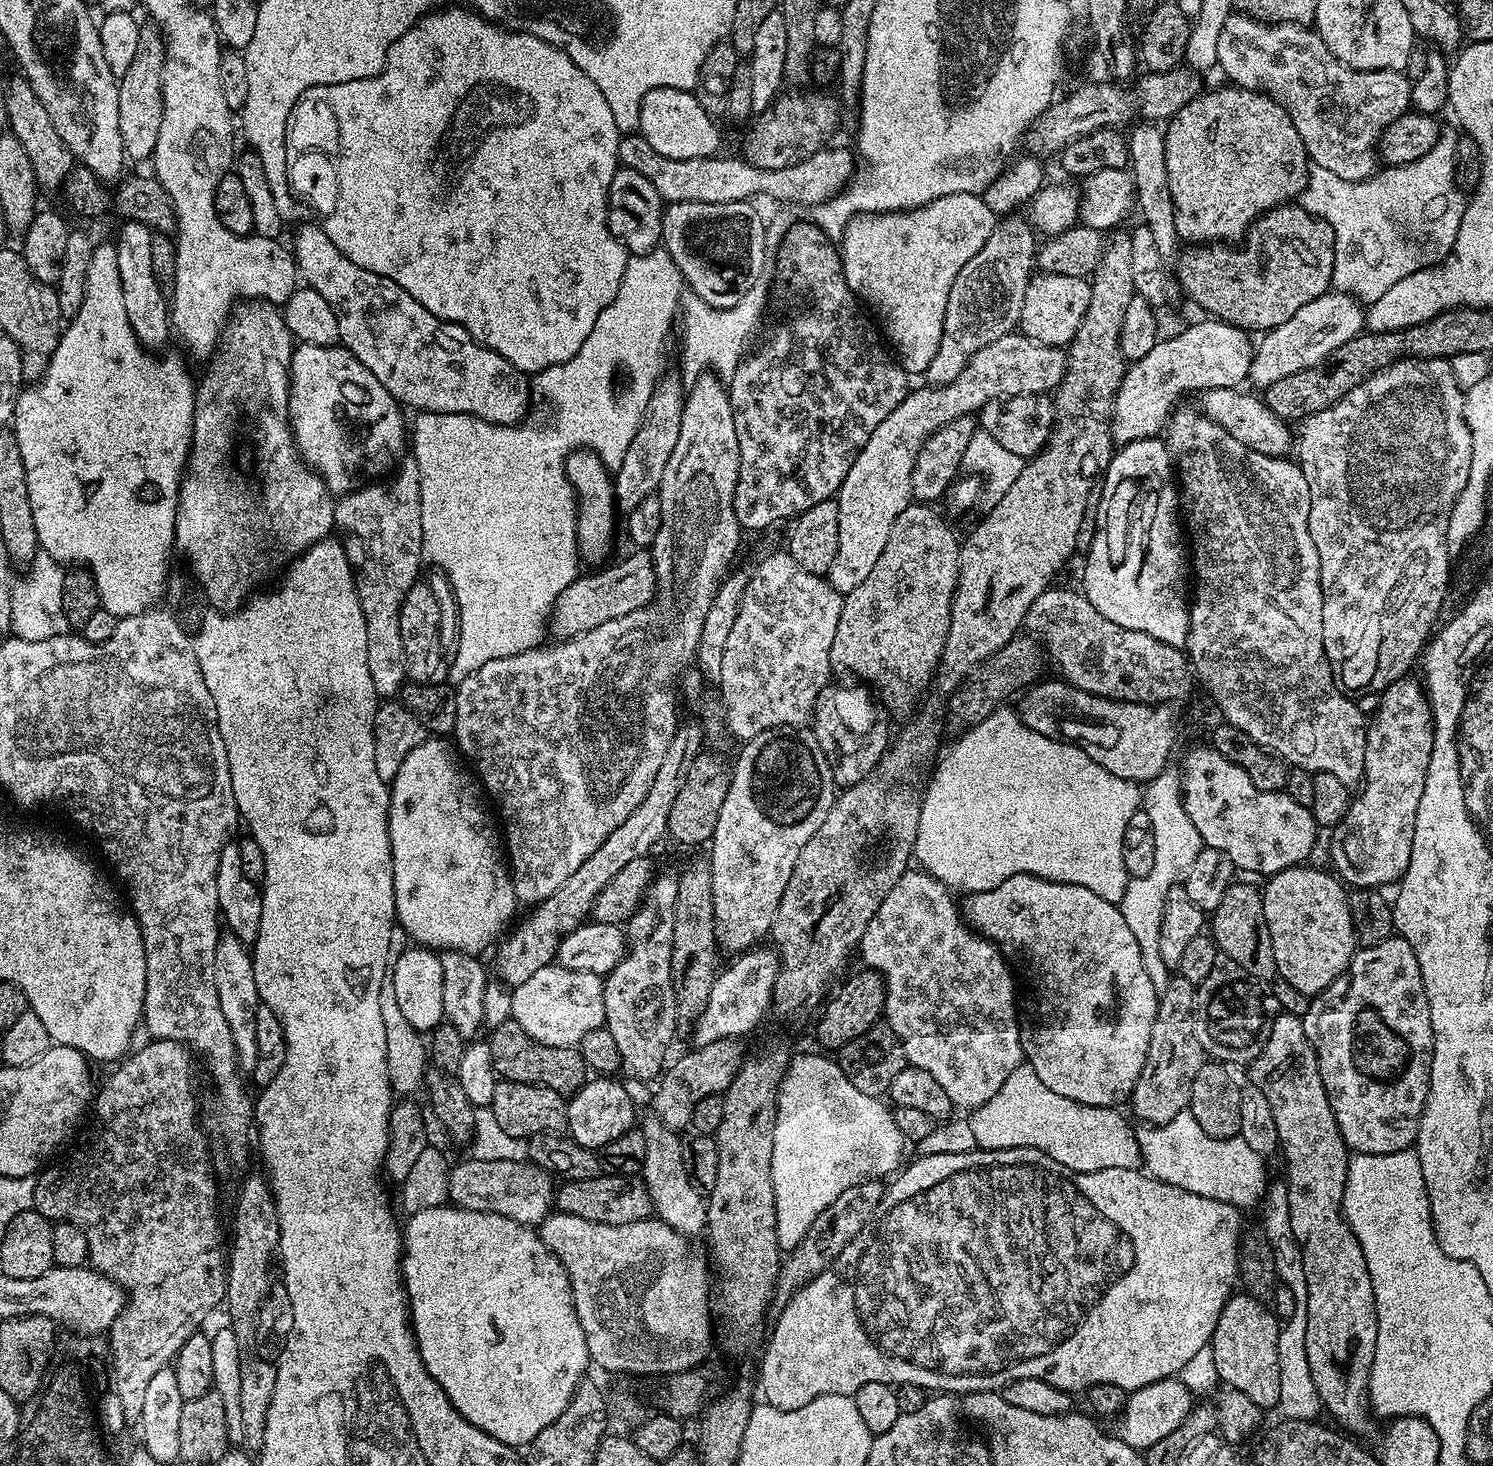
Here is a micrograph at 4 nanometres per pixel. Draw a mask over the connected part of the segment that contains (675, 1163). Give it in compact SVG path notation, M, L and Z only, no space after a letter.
M649 1118L642 1124L646 1138L646 1158L642 1179L652 1199L655 1219L661 1220L682 1235L695 1238L705 1231L708 1223L708 1205L699 1188L692 1183L684 1165L684 1144L673 1129L667 1128L661 1120Z

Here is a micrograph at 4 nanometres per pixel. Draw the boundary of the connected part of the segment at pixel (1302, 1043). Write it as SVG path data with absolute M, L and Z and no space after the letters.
M1280 1012L1273 1019L1267 1034L1261 1052L1247 1069L1247 1079L1258 1090L1262 1090L1262 1094L1266 1094L1266 1102L1270 1102L1270 1111L1278 1126L1279 1151L1284 1152L1284 1160L1288 1163L1286 1183L1289 1190L1290 1225L1301 1248L1306 1272L1306 1359L1310 1361L1310 1378L1314 1378L1323 1411L1329 1412L1341 1429L1360 1428L1370 1417L1368 1375L1376 1349L1376 1299L1374 1286L1370 1282L1370 1270L1366 1270L1366 1254L1362 1254L1358 1238L1354 1238L1350 1226L1344 1220L1344 1191L1350 1149L1344 1144L1334 1110L1323 1088L1316 1052L1306 1038L1303 1019L1288 1012Z

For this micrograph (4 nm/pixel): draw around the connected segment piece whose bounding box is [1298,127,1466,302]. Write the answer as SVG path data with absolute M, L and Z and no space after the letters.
M1445 127L1441 131L1438 142L1434 142L1418 162L1397 164L1377 171L1369 180L1347 180L1338 178L1331 170L1312 164L1308 170L1308 181L1304 191L1298 197L1300 207L1316 217L1325 220L1334 230L1334 274L1332 275L1332 288L1338 292L1347 292L1361 302L1371 302L1382 298L1394 282L1398 282L1402 274L1413 269L1425 267L1426 260L1420 252L1392 252L1392 224L1400 236L1405 236L1410 243L1420 243L1420 248L1428 252L1434 260L1448 255L1454 246L1458 226L1462 222L1465 193L1456 182L1456 138L1455 127Z

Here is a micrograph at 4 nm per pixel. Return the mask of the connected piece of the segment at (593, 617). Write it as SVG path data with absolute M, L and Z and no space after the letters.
M632 550L625 560L618 561L613 568L604 568L589 576L577 575L576 580L570 582L570 586L566 586L557 598L546 628L556 635L553 637L557 641L569 640L586 630L594 630L594 626L602 626L602 622L610 622L614 618L622 618L622 614L647 607L655 594L656 575L651 551Z

